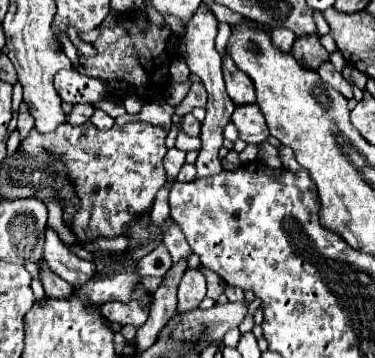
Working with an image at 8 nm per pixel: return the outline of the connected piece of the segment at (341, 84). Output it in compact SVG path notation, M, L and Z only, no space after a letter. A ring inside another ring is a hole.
M325 62L325 64L321 64L319 66L319 76L321 76L321 80L323 82L327 82L327 84L331 84L337 92L341 92L345 98L351 98L353 96L353 92L351 92L351 88L349 88L349 84L347 84L347 80L333 68L333 64L331 62Z

